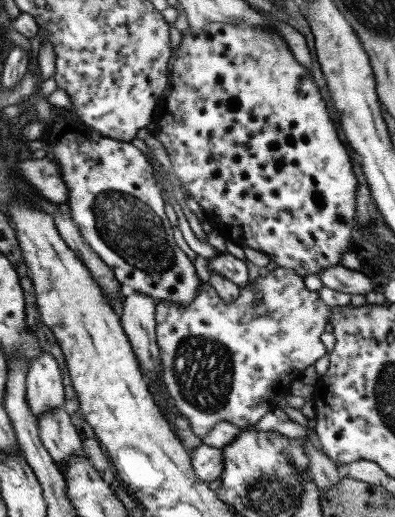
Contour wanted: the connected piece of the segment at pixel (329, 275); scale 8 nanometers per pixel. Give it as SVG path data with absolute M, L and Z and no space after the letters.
M340 264L326 267L322 273L318 273L318 279L323 286L336 290L336 292L346 292L346 294L365 295L371 290L379 290L379 286L364 272L346 269Z

